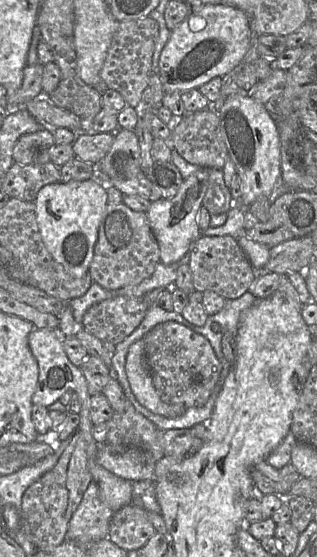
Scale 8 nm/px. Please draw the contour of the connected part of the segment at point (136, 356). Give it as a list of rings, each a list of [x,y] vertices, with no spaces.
[[[143,338],[129,347],[125,369],[134,396],[146,409],[167,418],[176,418],[186,412],[184,405],[167,404],[158,395],[147,366]]]

